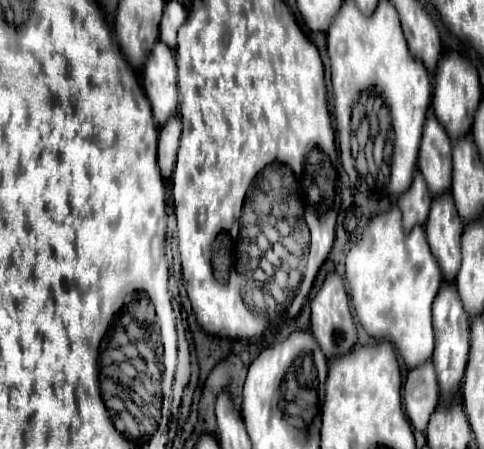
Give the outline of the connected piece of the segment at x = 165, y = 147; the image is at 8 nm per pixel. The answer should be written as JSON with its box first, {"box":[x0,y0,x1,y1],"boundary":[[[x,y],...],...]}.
{"box":[159,116,181,182],"boundary":[[[173,116],[159,130],[159,168],[161,168],[161,176],[165,182],[171,180],[171,174],[175,168],[179,138],[181,138],[181,120],[177,116]]]}

